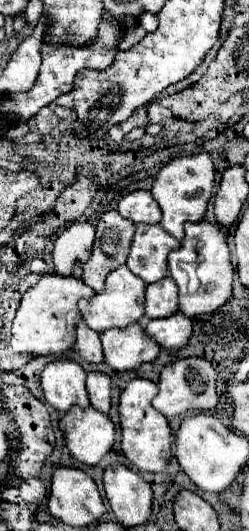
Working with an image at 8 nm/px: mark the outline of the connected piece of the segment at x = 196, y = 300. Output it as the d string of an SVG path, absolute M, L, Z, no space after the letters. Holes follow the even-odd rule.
M209 221L187 223L185 225L185 239L183 239L181 247L169 255L169 275L175 279L175 283L179 287L179 311L185 313L187 317L213 313L223 303L227 303L231 297L233 265L231 265L231 255L229 255L229 247L227 247L223 231ZM179 263L197 263L199 287L195 291L189 289L189 285L187 285L189 275L181 269Z

